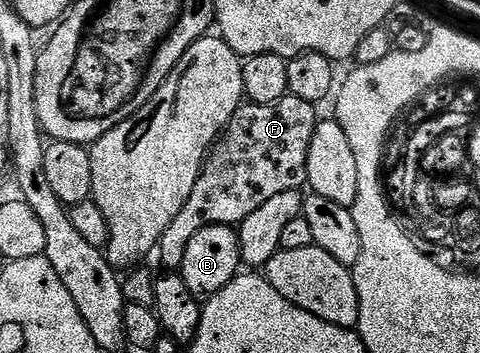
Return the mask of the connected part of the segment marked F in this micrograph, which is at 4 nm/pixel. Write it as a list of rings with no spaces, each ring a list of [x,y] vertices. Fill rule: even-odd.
[[[290,96],[277,100],[277,104],[257,104],[247,102],[240,106],[239,111],[229,120],[227,129],[216,138],[203,161],[201,172],[197,176],[197,184],[193,184],[193,192],[189,200],[185,200],[185,208],[177,212],[173,224],[165,228],[157,247],[157,255],[164,262],[166,269],[178,271],[183,264],[185,248],[189,240],[201,228],[220,224],[238,224],[247,219],[250,214],[257,212],[265,200],[278,196],[286,190],[299,190],[307,180],[307,157],[309,144],[313,140],[313,132],[317,115],[312,103],[292,98]]]

